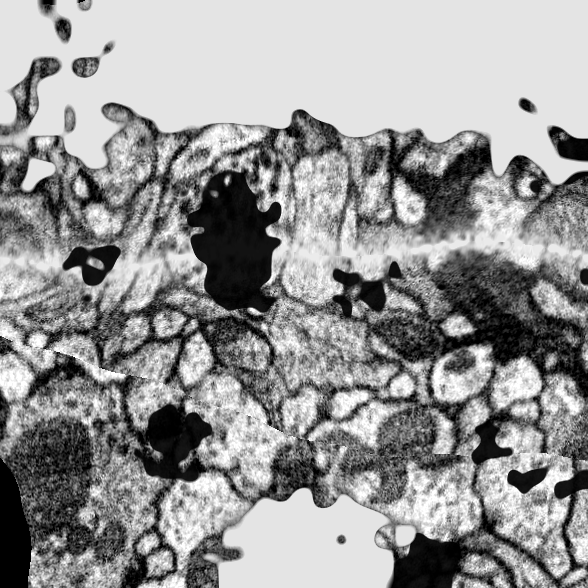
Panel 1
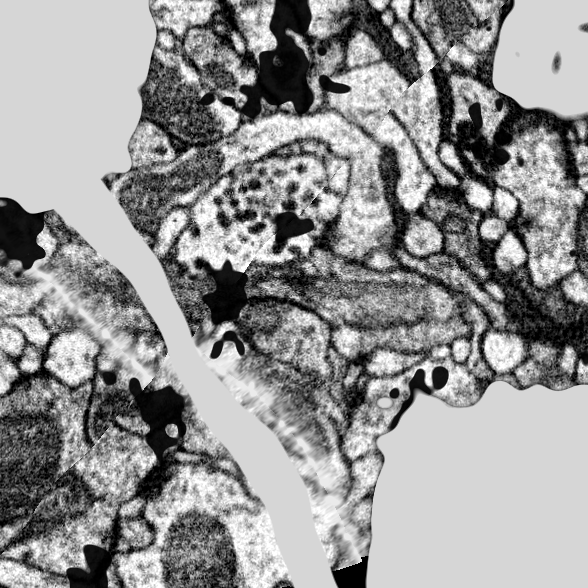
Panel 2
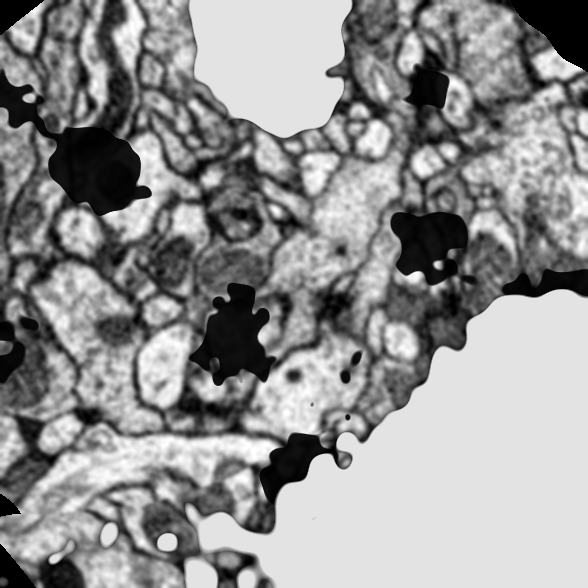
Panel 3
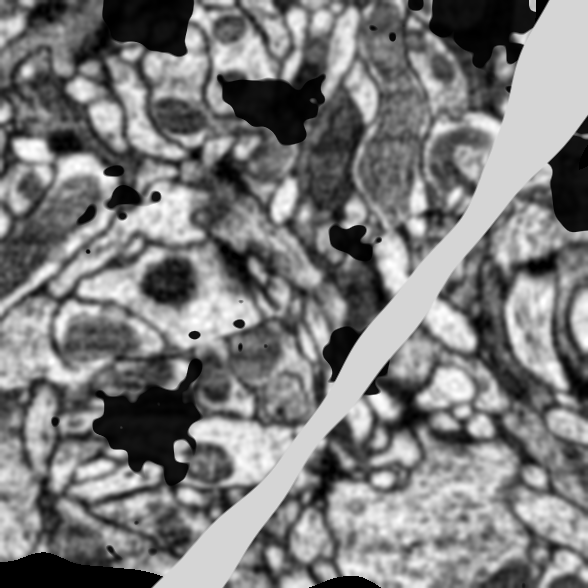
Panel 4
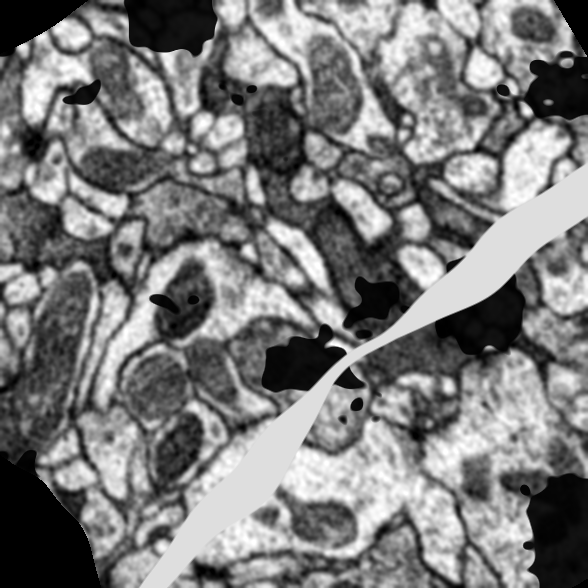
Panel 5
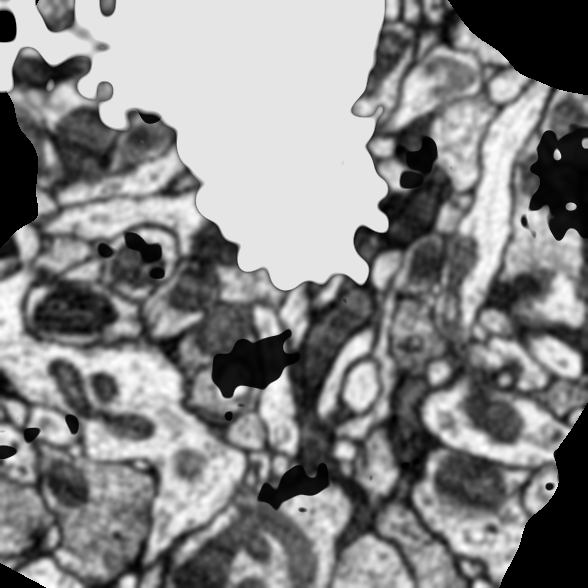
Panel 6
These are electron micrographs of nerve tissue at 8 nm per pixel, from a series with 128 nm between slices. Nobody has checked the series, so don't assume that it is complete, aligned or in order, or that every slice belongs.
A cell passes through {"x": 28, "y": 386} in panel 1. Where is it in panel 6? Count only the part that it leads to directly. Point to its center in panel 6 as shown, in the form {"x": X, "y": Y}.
{"x": 120, "y": 392}

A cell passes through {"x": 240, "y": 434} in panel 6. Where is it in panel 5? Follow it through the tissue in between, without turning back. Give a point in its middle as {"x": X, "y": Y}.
{"x": 396, "y": 404}

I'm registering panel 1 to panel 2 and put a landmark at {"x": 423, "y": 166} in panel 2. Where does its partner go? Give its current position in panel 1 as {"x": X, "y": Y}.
{"x": 358, "y": 194}

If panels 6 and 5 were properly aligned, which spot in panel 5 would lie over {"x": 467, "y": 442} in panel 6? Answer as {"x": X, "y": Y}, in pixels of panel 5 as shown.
{"x": 496, "y": 206}

